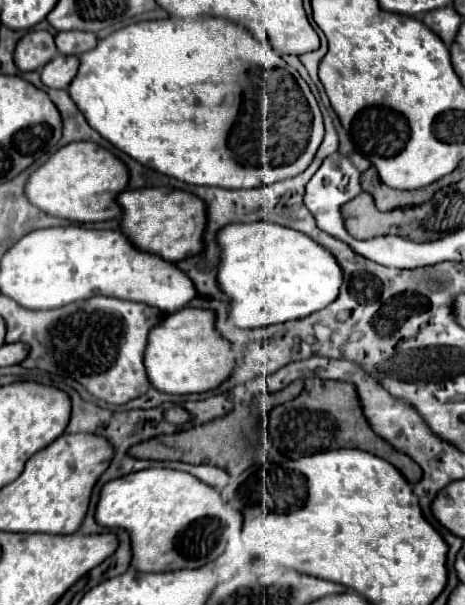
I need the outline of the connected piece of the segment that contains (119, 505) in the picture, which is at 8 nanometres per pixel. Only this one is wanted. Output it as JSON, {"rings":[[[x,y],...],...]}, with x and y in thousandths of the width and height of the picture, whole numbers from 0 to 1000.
{"rings":[[[316,774],[230,797],[204,856],[217,869],[277,876],[286,936],[303,945],[432,939],[475,919],[492,886],[523,869],[518,846],[497,843],[458,803],[363,774]]]}

